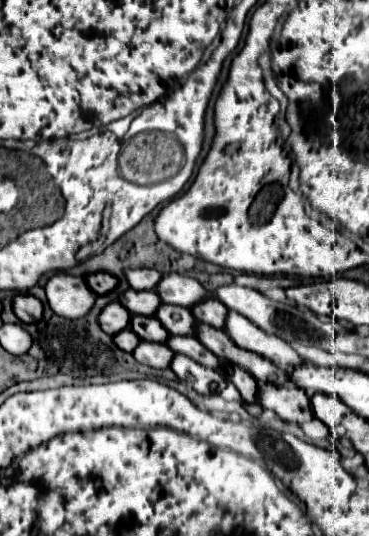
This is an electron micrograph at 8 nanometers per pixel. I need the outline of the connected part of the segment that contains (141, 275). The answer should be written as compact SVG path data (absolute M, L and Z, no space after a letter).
M126 269L124 271L128 283L132 289L136 291L148 291L148 289L154 289L156 283L160 281L160 273L154 271L154 269Z

